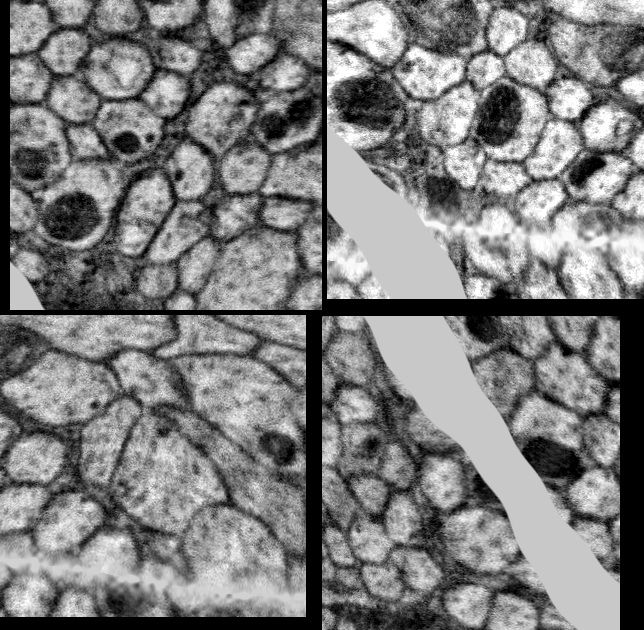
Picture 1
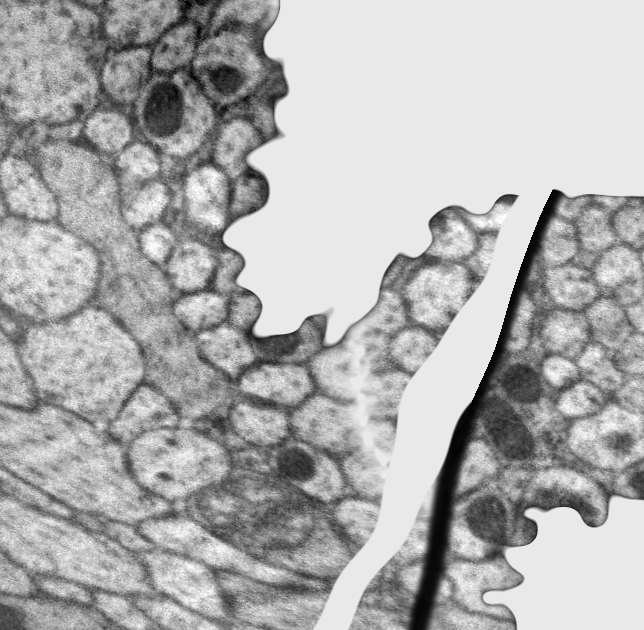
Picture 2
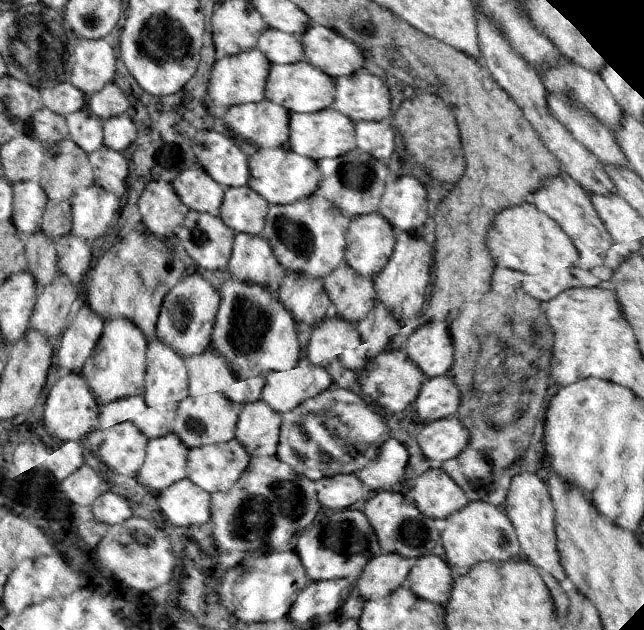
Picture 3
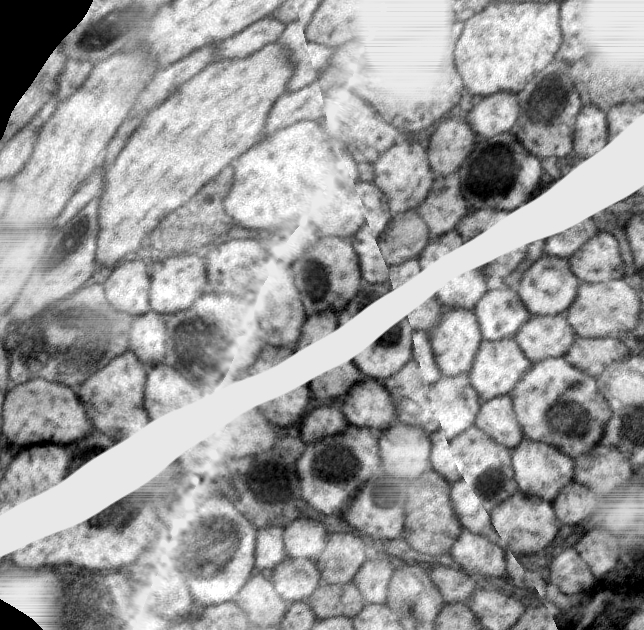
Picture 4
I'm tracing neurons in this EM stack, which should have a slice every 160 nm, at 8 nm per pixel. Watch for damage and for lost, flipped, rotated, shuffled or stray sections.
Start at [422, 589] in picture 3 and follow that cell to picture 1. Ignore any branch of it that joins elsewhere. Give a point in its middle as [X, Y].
[289, 120]

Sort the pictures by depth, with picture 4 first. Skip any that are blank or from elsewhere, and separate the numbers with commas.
4, 1, 2, 3

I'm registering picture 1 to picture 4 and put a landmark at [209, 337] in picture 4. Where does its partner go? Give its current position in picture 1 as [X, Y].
[512, 120]

